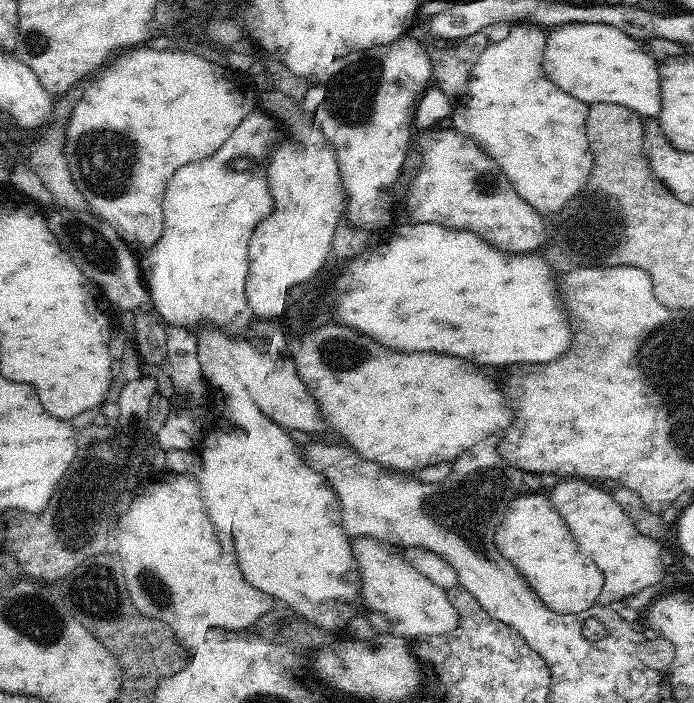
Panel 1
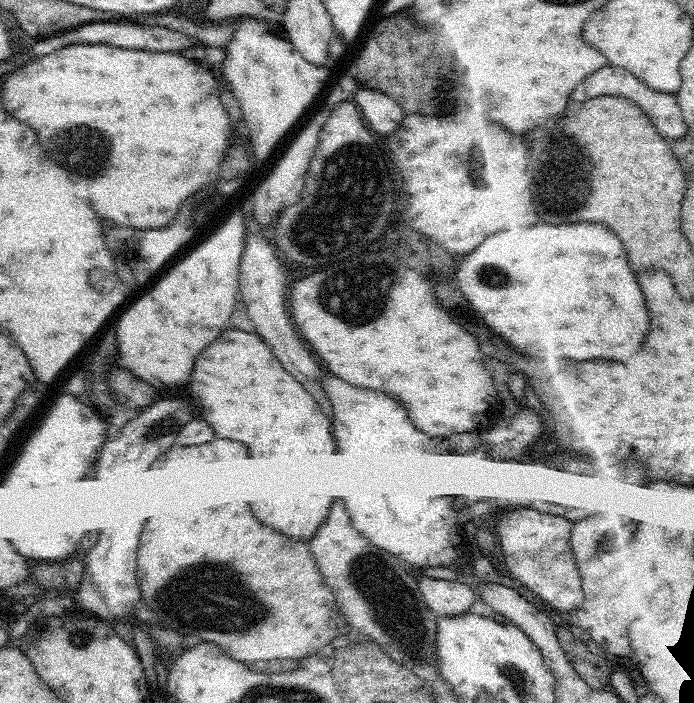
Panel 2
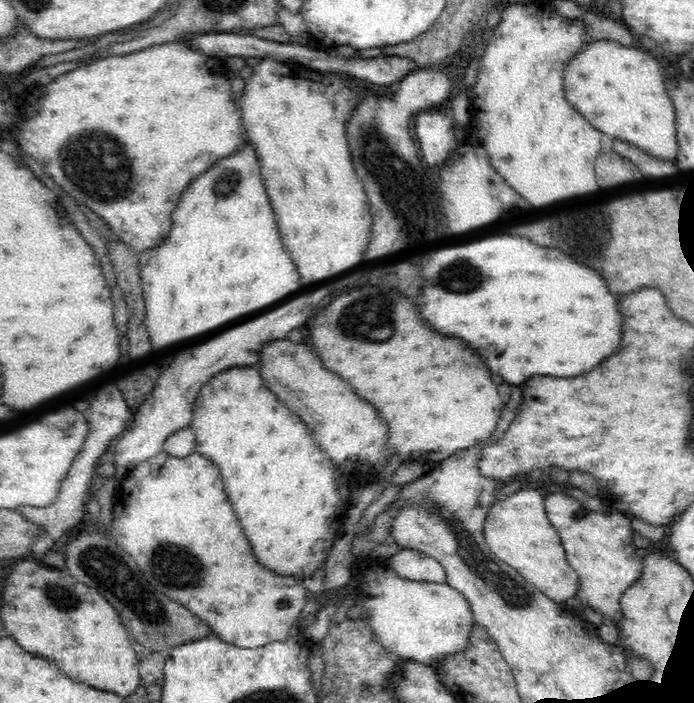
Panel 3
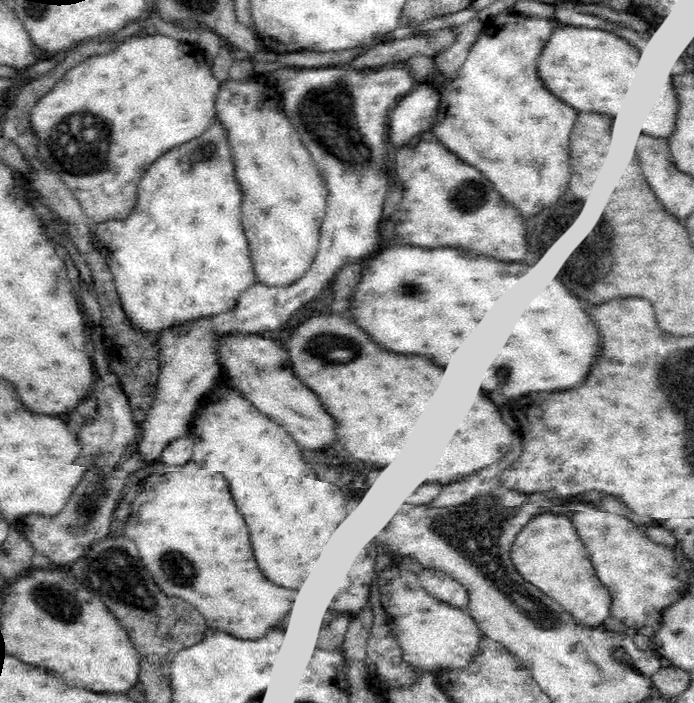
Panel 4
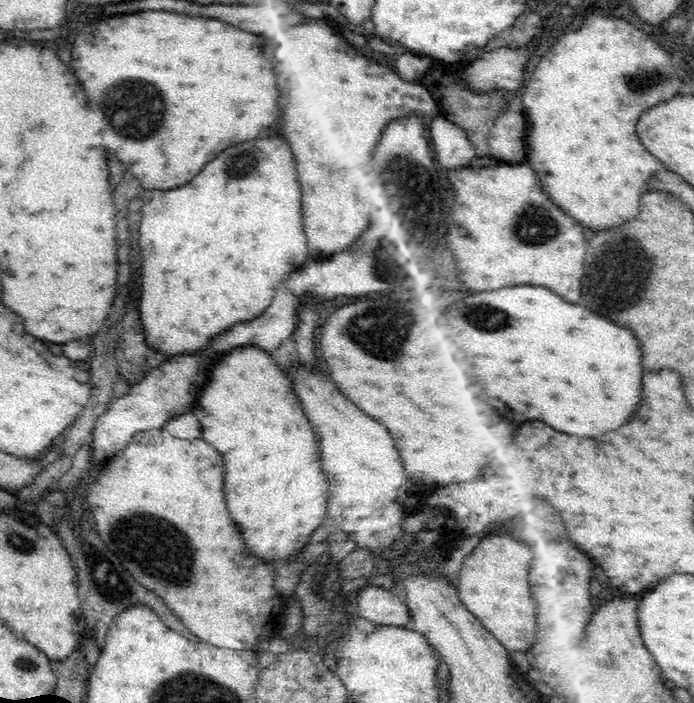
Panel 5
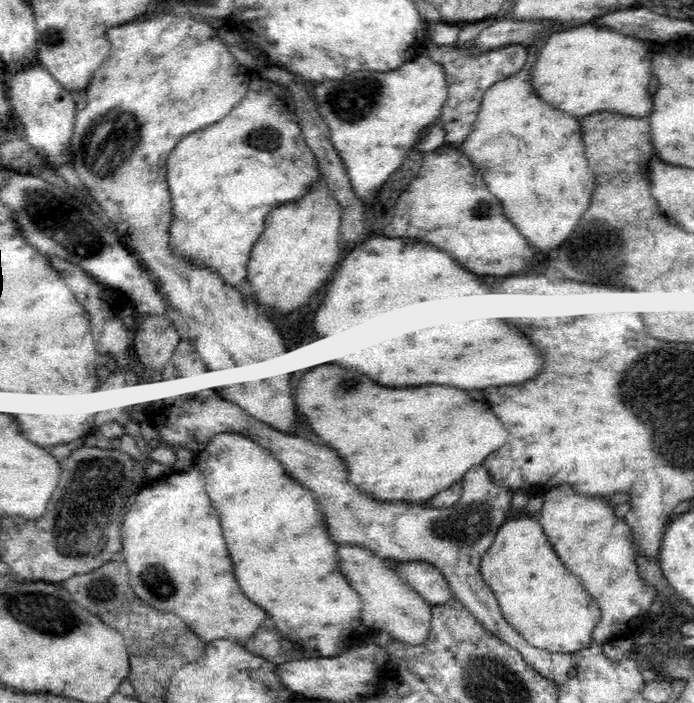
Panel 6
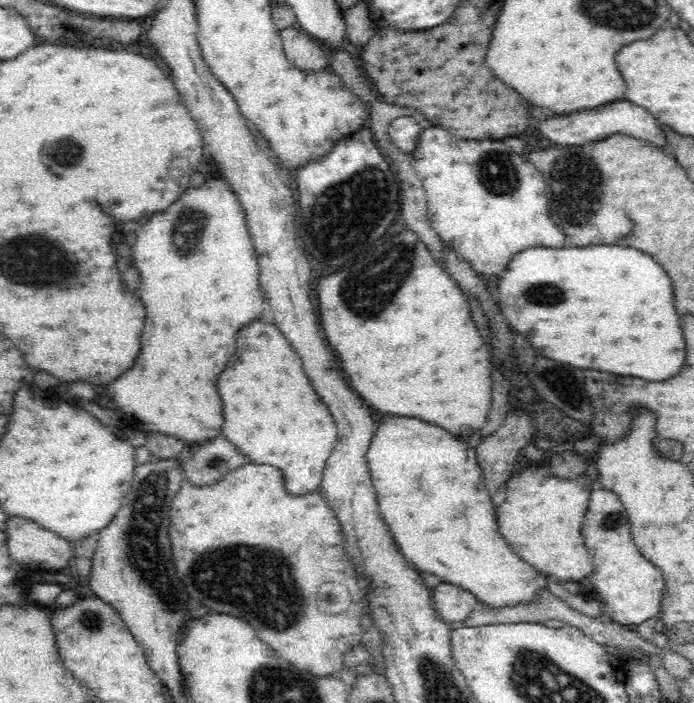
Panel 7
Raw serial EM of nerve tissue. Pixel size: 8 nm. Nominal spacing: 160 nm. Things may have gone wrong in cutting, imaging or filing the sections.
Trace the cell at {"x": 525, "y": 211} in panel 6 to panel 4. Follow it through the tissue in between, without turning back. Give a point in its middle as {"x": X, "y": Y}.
{"x": 497, "y": 115}

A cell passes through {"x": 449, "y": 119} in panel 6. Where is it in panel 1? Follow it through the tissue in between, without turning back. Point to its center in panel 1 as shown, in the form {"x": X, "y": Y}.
{"x": 451, "y": 61}

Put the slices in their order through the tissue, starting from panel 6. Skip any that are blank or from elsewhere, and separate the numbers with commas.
6, 1, 4, 3, 5, 2, 7

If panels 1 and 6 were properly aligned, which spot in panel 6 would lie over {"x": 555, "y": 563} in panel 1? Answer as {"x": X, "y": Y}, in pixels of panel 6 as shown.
{"x": 548, "y": 589}

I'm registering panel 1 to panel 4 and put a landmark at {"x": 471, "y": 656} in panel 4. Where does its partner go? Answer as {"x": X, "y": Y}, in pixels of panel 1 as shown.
{"x": 470, "y": 636}

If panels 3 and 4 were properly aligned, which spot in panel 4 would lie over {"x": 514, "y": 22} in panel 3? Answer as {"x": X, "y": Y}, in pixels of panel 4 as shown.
{"x": 502, "y": 8}

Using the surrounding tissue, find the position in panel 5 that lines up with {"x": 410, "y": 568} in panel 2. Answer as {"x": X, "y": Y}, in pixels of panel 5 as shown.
{"x": 365, "y": 580}

